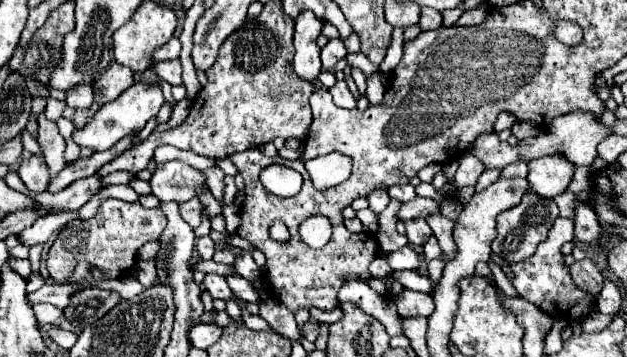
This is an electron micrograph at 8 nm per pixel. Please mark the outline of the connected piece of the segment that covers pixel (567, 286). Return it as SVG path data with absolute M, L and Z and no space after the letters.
M557 217L555 225L549 231L547 241L539 243L537 251L533 257L525 259L523 263L511 265L511 269L515 271L515 279L511 281L513 287L519 291L519 295L523 299L527 299L529 303L537 305L543 313L551 315L551 317L565 317L565 319L585 319L587 315L597 311L597 297L583 293L571 279L569 269L563 263L563 255L561 255L561 247L563 243L573 239L573 219L563 219Z

